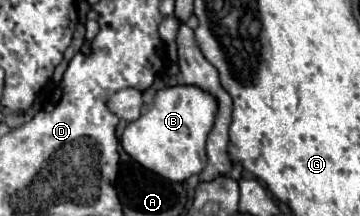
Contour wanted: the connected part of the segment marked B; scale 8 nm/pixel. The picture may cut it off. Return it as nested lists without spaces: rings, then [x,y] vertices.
[[[195,85],[163,87],[155,93],[151,109],[125,127],[121,145],[125,153],[145,169],[169,181],[185,181],[187,177],[201,173],[207,163],[205,141],[213,129],[217,105],[217,97],[211,97],[211,93]]]

